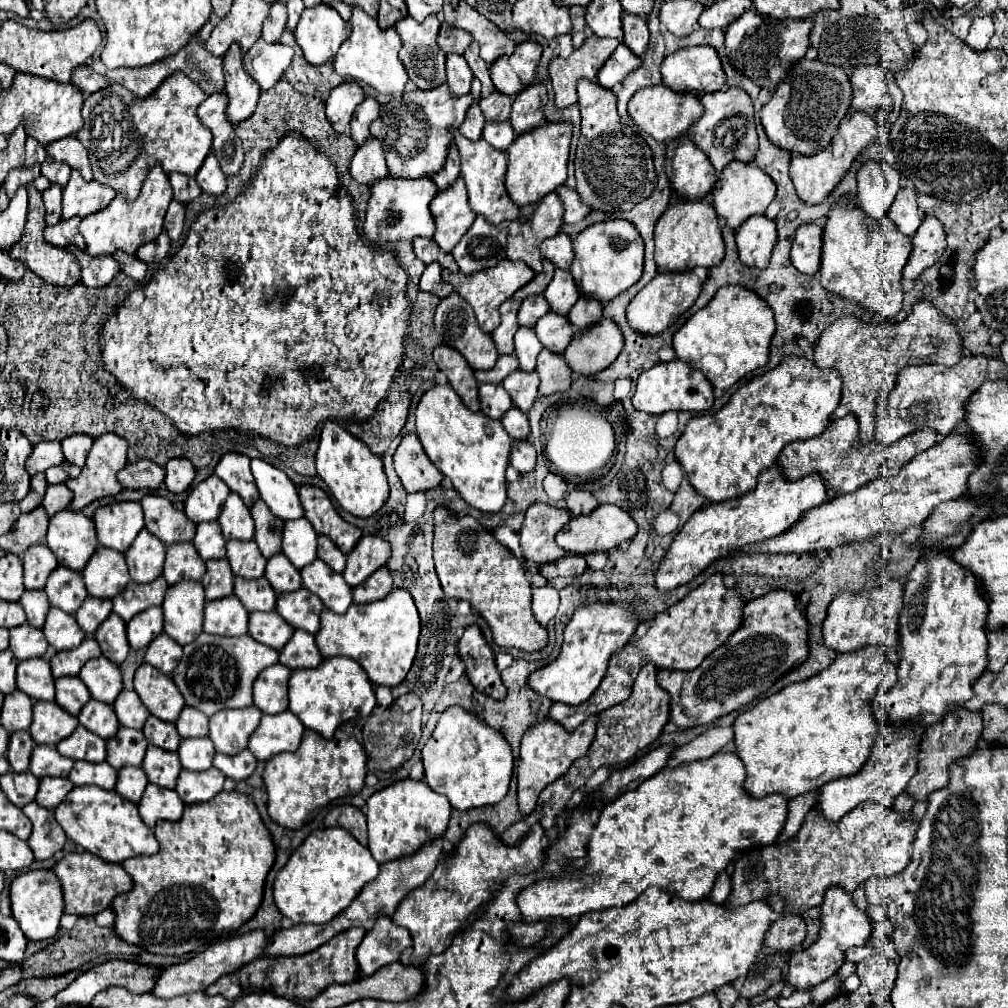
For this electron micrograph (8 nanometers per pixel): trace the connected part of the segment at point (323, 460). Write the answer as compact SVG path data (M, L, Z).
M328 420L322 428L320 446L316 452L316 472L330 488L332 496L352 516L368 518L382 508L388 500L388 480L382 468L382 460L362 444L362 440L354 438L350 432L340 428L336 422Z

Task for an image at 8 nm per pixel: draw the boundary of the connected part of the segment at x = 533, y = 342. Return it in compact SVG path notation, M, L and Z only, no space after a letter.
M520 328L514 336L514 346L516 346L516 358L520 362L520 370L532 372L536 366L536 356L542 350L542 344L538 336L534 334L532 328Z

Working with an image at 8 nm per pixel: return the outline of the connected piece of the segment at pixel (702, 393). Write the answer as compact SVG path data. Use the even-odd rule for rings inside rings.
M674 360L674 362L654 364L654 368L644 370L638 376L636 394L632 398L632 404L640 412L656 414L656 416L664 414L668 410L674 410L674 412L680 412L680 410L702 412L702 410L710 410L712 408L714 394L712 394L712 384L706 380L706 376L700 370L690 368L682 360Z

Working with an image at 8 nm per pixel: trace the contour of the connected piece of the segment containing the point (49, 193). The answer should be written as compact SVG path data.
M50 186L42 192L42 202L46 208L46 226L54 226L60 222L60 210L62 210L62 188Z

